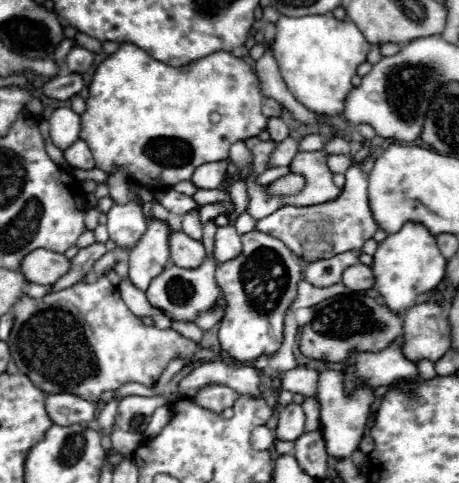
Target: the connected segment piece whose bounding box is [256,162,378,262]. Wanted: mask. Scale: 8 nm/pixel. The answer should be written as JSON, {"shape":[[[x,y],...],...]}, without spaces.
{"shape":[[[354,162],[346,170],[346,184],[336,200],[318,204],[318,206],[284,206],[276,210],[274,214],[262,218],[256,222],[256,230],[270,234],[278,240],[282,240],[296,256],[304,258],[306,262],[332,258],[340,252],[360,252],[362,244],[372,238],[378,230],[378,224],[372,216],[372,210],[368,206],[368,176],[362,172],[362,166]]]}

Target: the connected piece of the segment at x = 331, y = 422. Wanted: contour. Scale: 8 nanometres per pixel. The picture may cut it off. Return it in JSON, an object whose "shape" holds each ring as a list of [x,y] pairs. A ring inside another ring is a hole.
{"shape":[[[322,370],[318,376],[318,392],[314,396],[320,406],[320,424],[322,436],[326,440],[326,452],[336,458],[348,458],[354,450],[358,450],[358,442],[364,434],[364,426],[370,414],[370,404],[374,402],[374,392],[362,388],[350,396],[344,394],[344,378],[336,370]]]}

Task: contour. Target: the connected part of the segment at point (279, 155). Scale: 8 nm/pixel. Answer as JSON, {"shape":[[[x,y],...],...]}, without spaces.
{"shape":[[[288,136],[284,142],[280,142],[278,148],[270,156],[270,166],[288,166],[298,152],[298,144],[300,142],[292,136]]]}

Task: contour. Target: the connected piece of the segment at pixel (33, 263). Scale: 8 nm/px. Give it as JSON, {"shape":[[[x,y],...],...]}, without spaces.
{"shape":[[[36,248],[24,256],[20,262],[20,272],[28,282],[36,284],[54,284],[70,268],[70,260],[64,254]]]}

